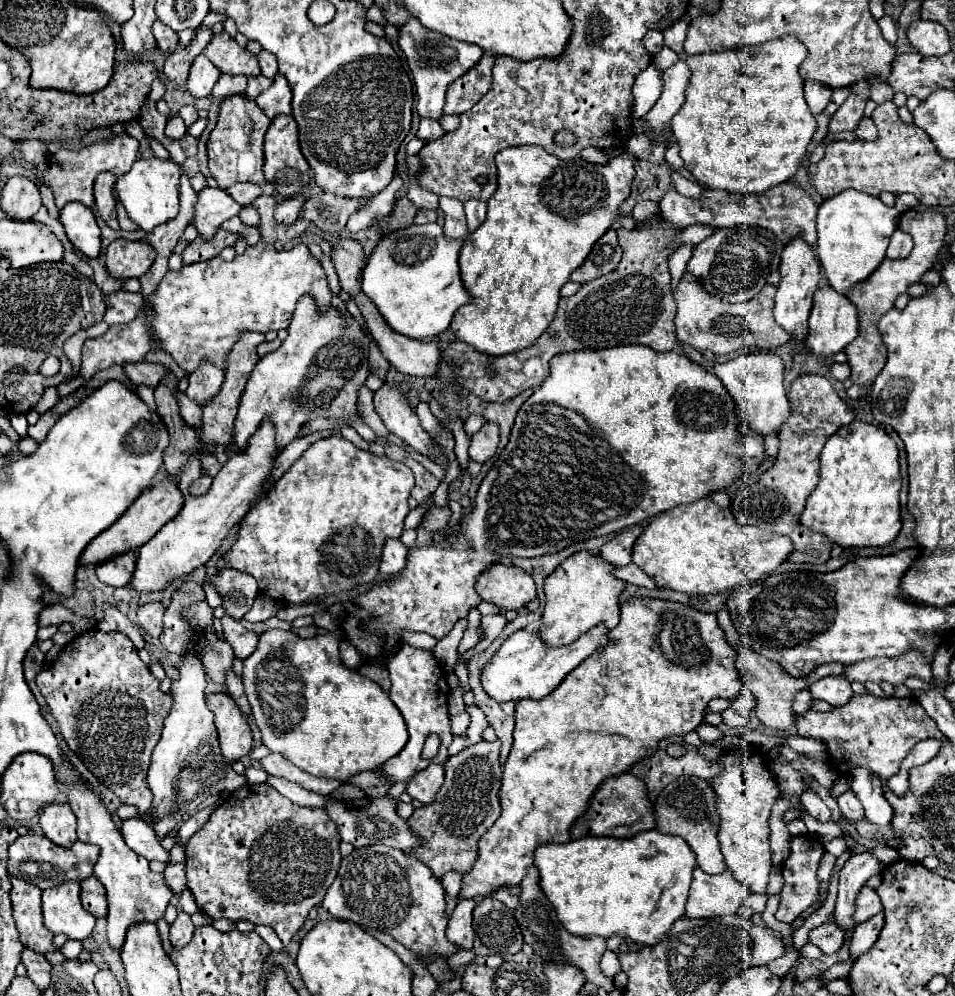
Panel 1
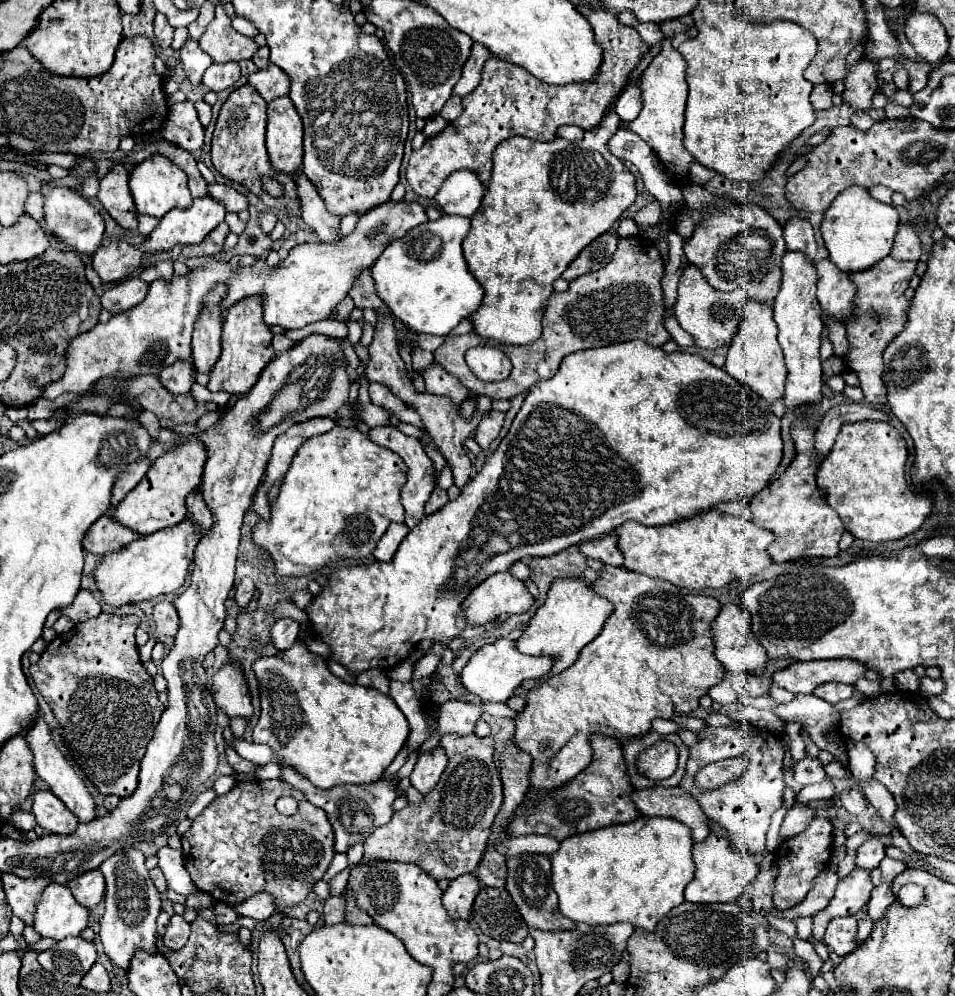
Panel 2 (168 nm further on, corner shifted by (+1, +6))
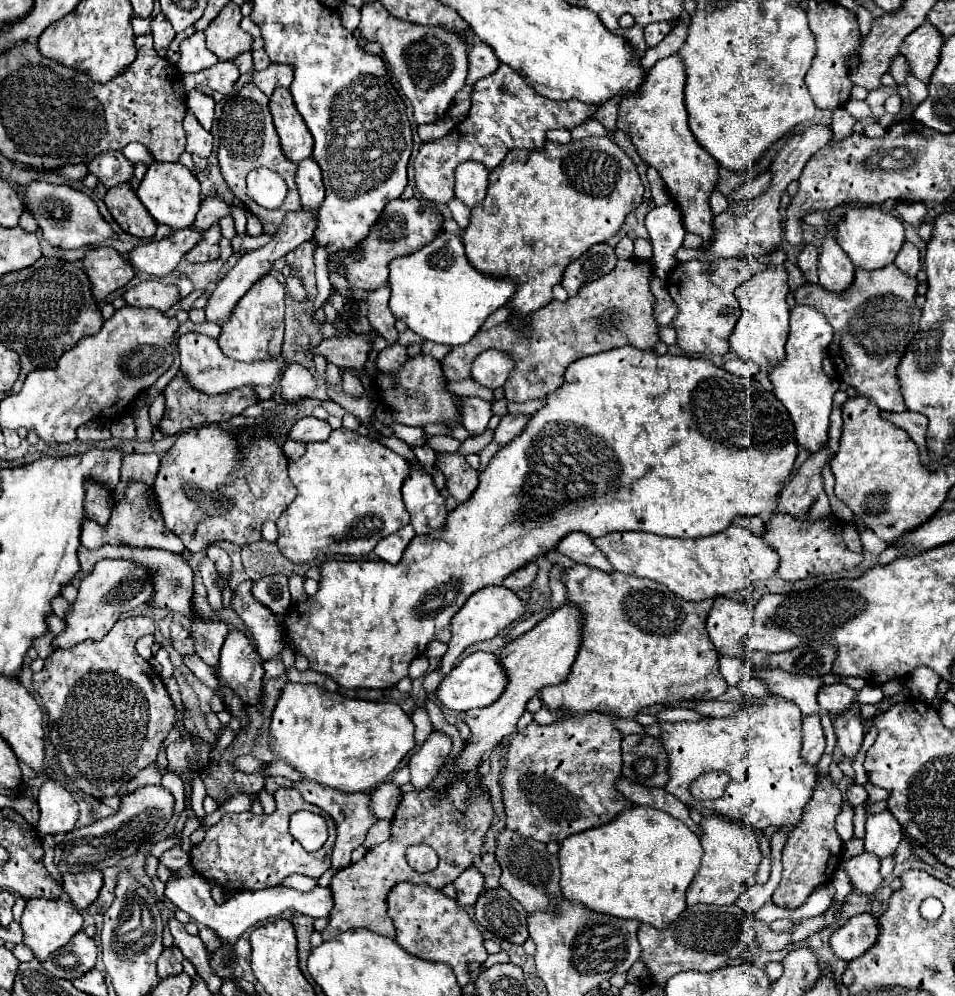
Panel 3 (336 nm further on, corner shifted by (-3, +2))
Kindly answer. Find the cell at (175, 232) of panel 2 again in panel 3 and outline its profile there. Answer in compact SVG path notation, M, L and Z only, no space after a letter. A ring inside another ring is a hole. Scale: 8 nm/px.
M193 228L175 230L173 236L141 244L129 252L129 264L135 272L149 276L167 276L179 264L179 260L199 242L201 232Z

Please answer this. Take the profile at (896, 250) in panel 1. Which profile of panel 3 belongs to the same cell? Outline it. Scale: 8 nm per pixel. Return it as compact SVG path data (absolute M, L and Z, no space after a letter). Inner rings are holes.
M905 242L895 258L895 266L907 276L917 276L919 268L921 268L921 256L919 256L917 246L911 242Z

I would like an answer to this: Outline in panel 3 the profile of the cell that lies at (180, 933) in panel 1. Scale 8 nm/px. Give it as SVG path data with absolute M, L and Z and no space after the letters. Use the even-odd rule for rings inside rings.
M173 946L169 950L163 950L163 954L157 960L159 978L167 978L167 976L179 974L183 970L181 968L181 960L183 960L183 954L181 954L181 950L177 950L177 946Z

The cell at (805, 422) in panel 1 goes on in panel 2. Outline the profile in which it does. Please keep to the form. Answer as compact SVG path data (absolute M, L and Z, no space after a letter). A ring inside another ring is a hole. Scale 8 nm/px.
M797 418L791 424L789 434L795 444L795 458L783 472L783 476L769 482L769 486L765 486L751 498L749 508L753 512L753 524L777 534L777 540L769 546L769 556L773 558L773 562L787 562L803 556L837 556L837 544L845 528L841 526L839 516L827 506L823 494L817 490L815 472L821 462L815 450L817 420Z

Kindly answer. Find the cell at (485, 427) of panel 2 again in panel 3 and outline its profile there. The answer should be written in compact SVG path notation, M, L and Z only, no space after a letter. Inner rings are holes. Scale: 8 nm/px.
M505 414L495 430L495 442L499 444L507 444L511 442L513 438L521 436L521 430L527 428L527 422L529 422L531 416L527 414Z

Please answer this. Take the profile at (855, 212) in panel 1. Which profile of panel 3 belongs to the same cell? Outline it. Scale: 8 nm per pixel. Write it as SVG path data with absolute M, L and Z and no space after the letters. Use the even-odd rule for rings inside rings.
M849 208L837 224L837 242L845 250L845 254L855 262L855 266L865 270L877 270L889 266L901 250L905 242L903 224L893 214L883 212L879 208Z

